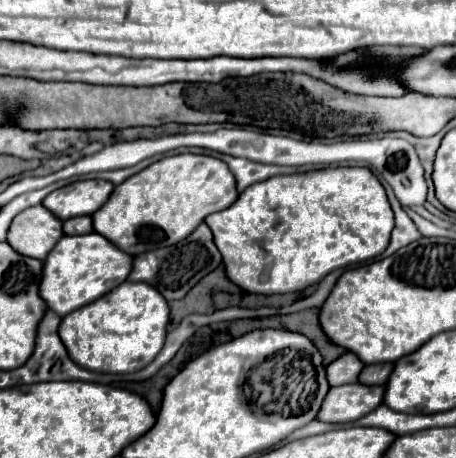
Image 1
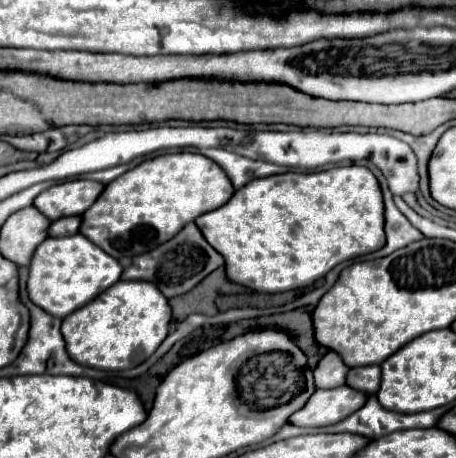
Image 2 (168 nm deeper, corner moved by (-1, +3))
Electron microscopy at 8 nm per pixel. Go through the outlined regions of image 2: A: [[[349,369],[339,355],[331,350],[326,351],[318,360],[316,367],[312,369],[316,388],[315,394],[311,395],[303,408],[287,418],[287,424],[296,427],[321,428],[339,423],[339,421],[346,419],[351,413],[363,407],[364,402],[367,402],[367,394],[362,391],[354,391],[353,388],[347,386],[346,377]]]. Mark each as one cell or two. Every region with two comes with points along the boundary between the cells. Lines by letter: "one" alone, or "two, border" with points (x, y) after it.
A: two, border (346, 384), (331, 388), (316, 390)

